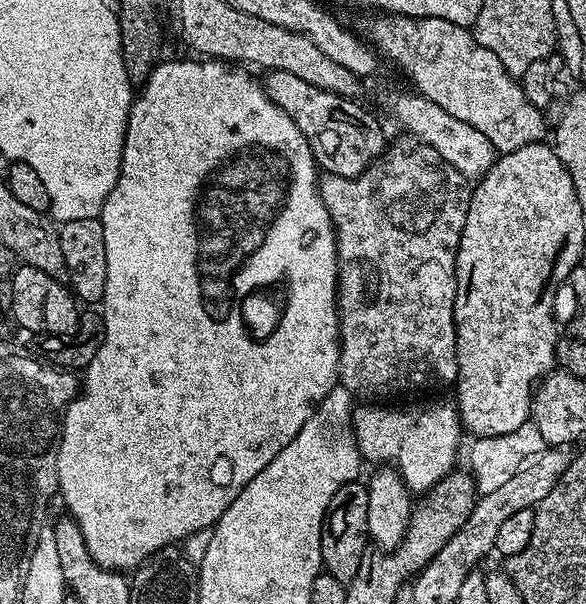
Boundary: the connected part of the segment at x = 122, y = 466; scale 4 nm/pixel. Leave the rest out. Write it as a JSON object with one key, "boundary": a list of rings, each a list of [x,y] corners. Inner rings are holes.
{"boundary":[[[226,60],[194,61],[198,62],[159,61],[158,65],[154,67],[154,71],[150,73],[148,81],[141,83],[139,90],[142,91],[139,94],[137,91],[130,107],[130,119],[126,125],[126,139],[122,149],[120,176],[112,188],[112,192],[106,198],[105,204],[102,205],[100,215],[104,228],[104,252],[108,260],[108,276],[100,299],[101,305],[106,305],[106,310],[104,309],[106,335],[102,341],[102,347],[98,349],[98,358],[94,358],[94,366],[90,366],[90,382],[80,382],[82,395],[79,398],[71,397],[65,403],[66,415],[62,418],[62,426],[60,425],[60,437],[57,444],[58,459],[56,460],[58,494],[60,499],[62,498],[63,504],[70,509],[67,510],[69,517],[73,518],[80,528],[80,532],[84,536],[84,544],[88,548],[92,560],[96,560],[96,564],[100,564],[105,570],[133,571],[145,562],[141,554],[146,554],[147,548],[152,548],[153,545],[162,546],[165,538],[176,536],[179,532],[189,532],[189,530],[200,532],[200,527],[205,522],[210,522],[212,516],[217,516],[221,506],[230,506],[230,502],[236,500],[236,496],[240,496],[240,492],[246,485],[286,447],[286,443],[292,440],[292,436],[296,436],[296,432],[300,432],[300,428],[304,428],[306,421],[315,413],[314,402],[320,401],[338,382],[338,243],[334,223],[330,221],[330,212],[320,193],[320,175],[318,176],[318,170],[314,167],[316,155],[310,149],[304,132],[300,132],[300,128],[296,128],[294,121],[279,106],[275,106],[274,101],[266,93],[263,83],[259,79],[257,82],[249,74],[249,72],[251,73],[249,69],[238,64],[231,64]],[[253,146],[259,155],[249,154],[246,151],[252,149]],[[261,157],[266,161],[266,170],[262,167]]]}

